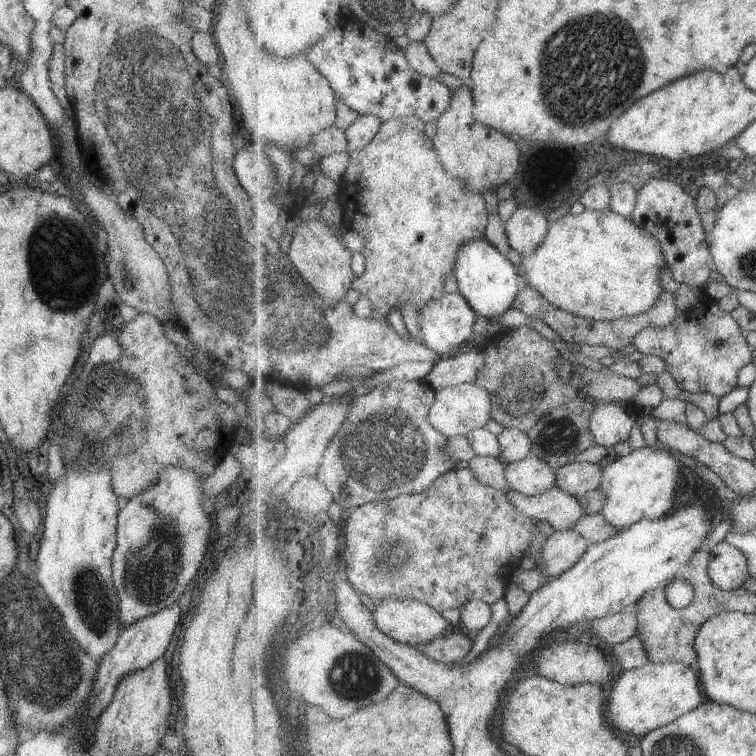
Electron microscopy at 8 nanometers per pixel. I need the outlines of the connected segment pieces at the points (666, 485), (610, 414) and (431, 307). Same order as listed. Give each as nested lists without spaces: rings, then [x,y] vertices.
[[[640,447],[631,454],[618,457],[604,468],[600,488],[606,494],[601,513],[619,531],[627,530],[644,518],[662,519],[673,512],[675,492],[681,482],[683,464],[671,451]]]
[[[623,403],[598,404],[590,418],[590,429],[596,444],[615,448],[620,442],[629,440],[638,418],[629,415]]]
[[[460,292],[445,293],[439,300],[428,302],[421,310],[420,316],[418,322],[421,326],[421,341],[439,353],[441,358],[463,350],[469,344],[471,336],[474,335],[475,328],[473,326],[477,320],[477,313]]]

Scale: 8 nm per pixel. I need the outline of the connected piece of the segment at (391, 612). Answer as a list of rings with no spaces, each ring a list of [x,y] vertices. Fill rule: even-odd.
[[[388,596],[376,604],[373,612],[379,628],[387,636],[417,648],[424,649],[432,640],[442,637],[452,629],[444,613],[415,599],[398,599]]]

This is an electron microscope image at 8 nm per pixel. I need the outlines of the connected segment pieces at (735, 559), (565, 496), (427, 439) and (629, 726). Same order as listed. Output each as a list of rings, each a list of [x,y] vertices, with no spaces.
[[[725,540],[713,546],[709,556],[709,574],[718,588],[737,591],[750,578],[748,557]]]
[[[559,486],[535,496],[511,489],[507,496],[519,512],[529,518],[550,522],[557,531],[573,529],[581,517],[589,515],[579,502],[578,495],[571,494]]]
[[[394,380],[389,384],[380,384],[376,386],[370,393],[366,395],[361,395],[360,397],[354,398],[352,412],[349,418],[345,419],[345,422],[342,424],[342,427],[337,431],[337,434],[332,438],[332,442],[326,451],[324,457],[327,457],[325,460],[325,466],[321,466],[321,482],[331,490],[334,494],[334,502],[341,506],[342,510],[346,509],[352,511],[364,504],[375,501],[384,501],[389,499],[394,499],[395,497],[404,495],[404,494],[415,494],[422,493],[428,490],[433,486],[433,483],[440,478],[441,475],[446,472],[452,471],[457,466],[457,461],[455,458],[451,458],[446,452],[448,442],[450,437],[448,437],[444,432],[437,430],[430,421],[430,412],[432,411],[433,405],[436,403],[436,389],[432,387],[431,384],[426,383],[425,381],[411,382],[409,381],[400,381]]]
[[[649,660],[645,666],[624,671],[615,681],[607,716],[617,729],[644,737],[695,710],[705,700],[699,688],[699,677],[696,666],[676,662],[653,663]]]

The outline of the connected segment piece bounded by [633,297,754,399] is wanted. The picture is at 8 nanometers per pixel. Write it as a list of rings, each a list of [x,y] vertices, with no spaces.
[[[705,297],[692,309],[678,313],[669,326],[647,327],[633,339],[633,345],[643,355],[657,355],[665,360],[681,390],[707,392],[718,399],[737,388],[741,368],[754,360],[754,349],[747,344],[746,333],[732,312],[721,310],[717,300]]]

